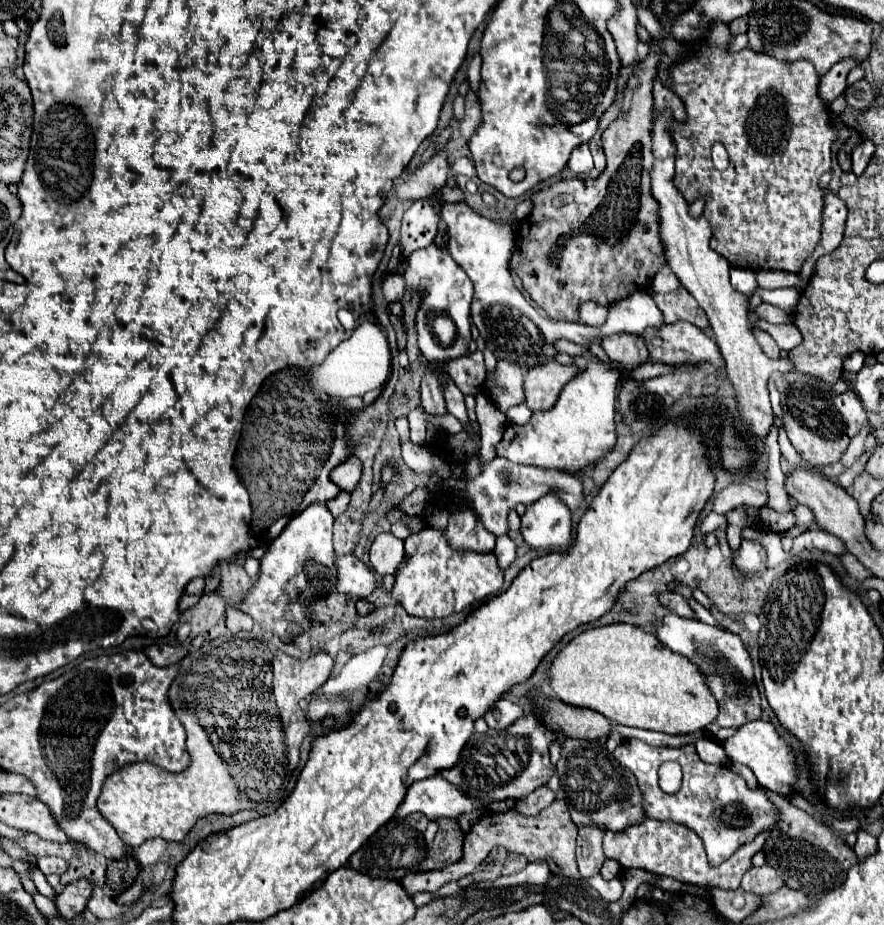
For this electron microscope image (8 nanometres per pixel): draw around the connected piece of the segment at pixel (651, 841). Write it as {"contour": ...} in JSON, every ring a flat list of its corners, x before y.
{"contour":[[644,820,644,824,636,824,632,828,626,828,624,832,610,832,604,834,604,854,606,858,620,862,624,868,642,868,646,872,652,872,656,876,670,876,680,882,698,884,698,886,710,886,710,888,722,888,722,890,736,890,740,886,742,876,752,868,752,856,762,850,766,844,768,832,760,833,750,844,740,846,724,864,712,866,706,860,704,844,700,836,694,832,688,832,682,824,672,822,660,822,660,820]]}

